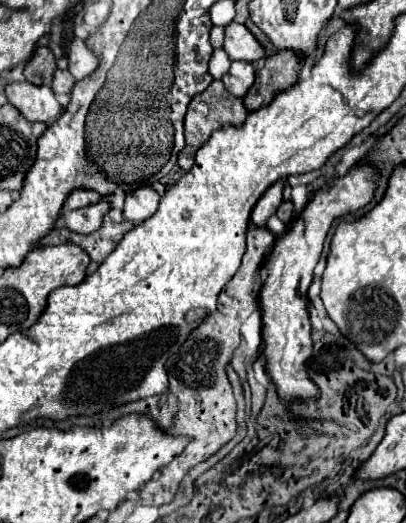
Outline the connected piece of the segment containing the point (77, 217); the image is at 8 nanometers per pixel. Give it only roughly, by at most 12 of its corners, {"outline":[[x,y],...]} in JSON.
{"outline":[[110,204],[72,210],[60,216],[72,232],[90,234],[102,224]]}

